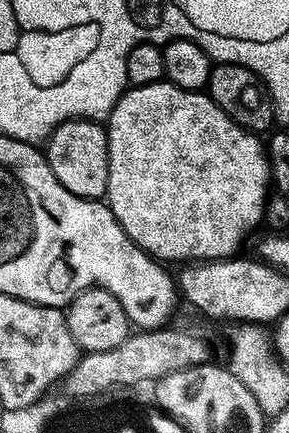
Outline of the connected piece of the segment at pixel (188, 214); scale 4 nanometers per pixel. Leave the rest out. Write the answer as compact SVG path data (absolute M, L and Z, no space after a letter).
M168 80L126 89L109 113L107 133L109 175L104 201L129 239L162 263L234 257L245 237L262 225L265 200L271 193L266 143L254 131L235 124L208 93L184 90Z

